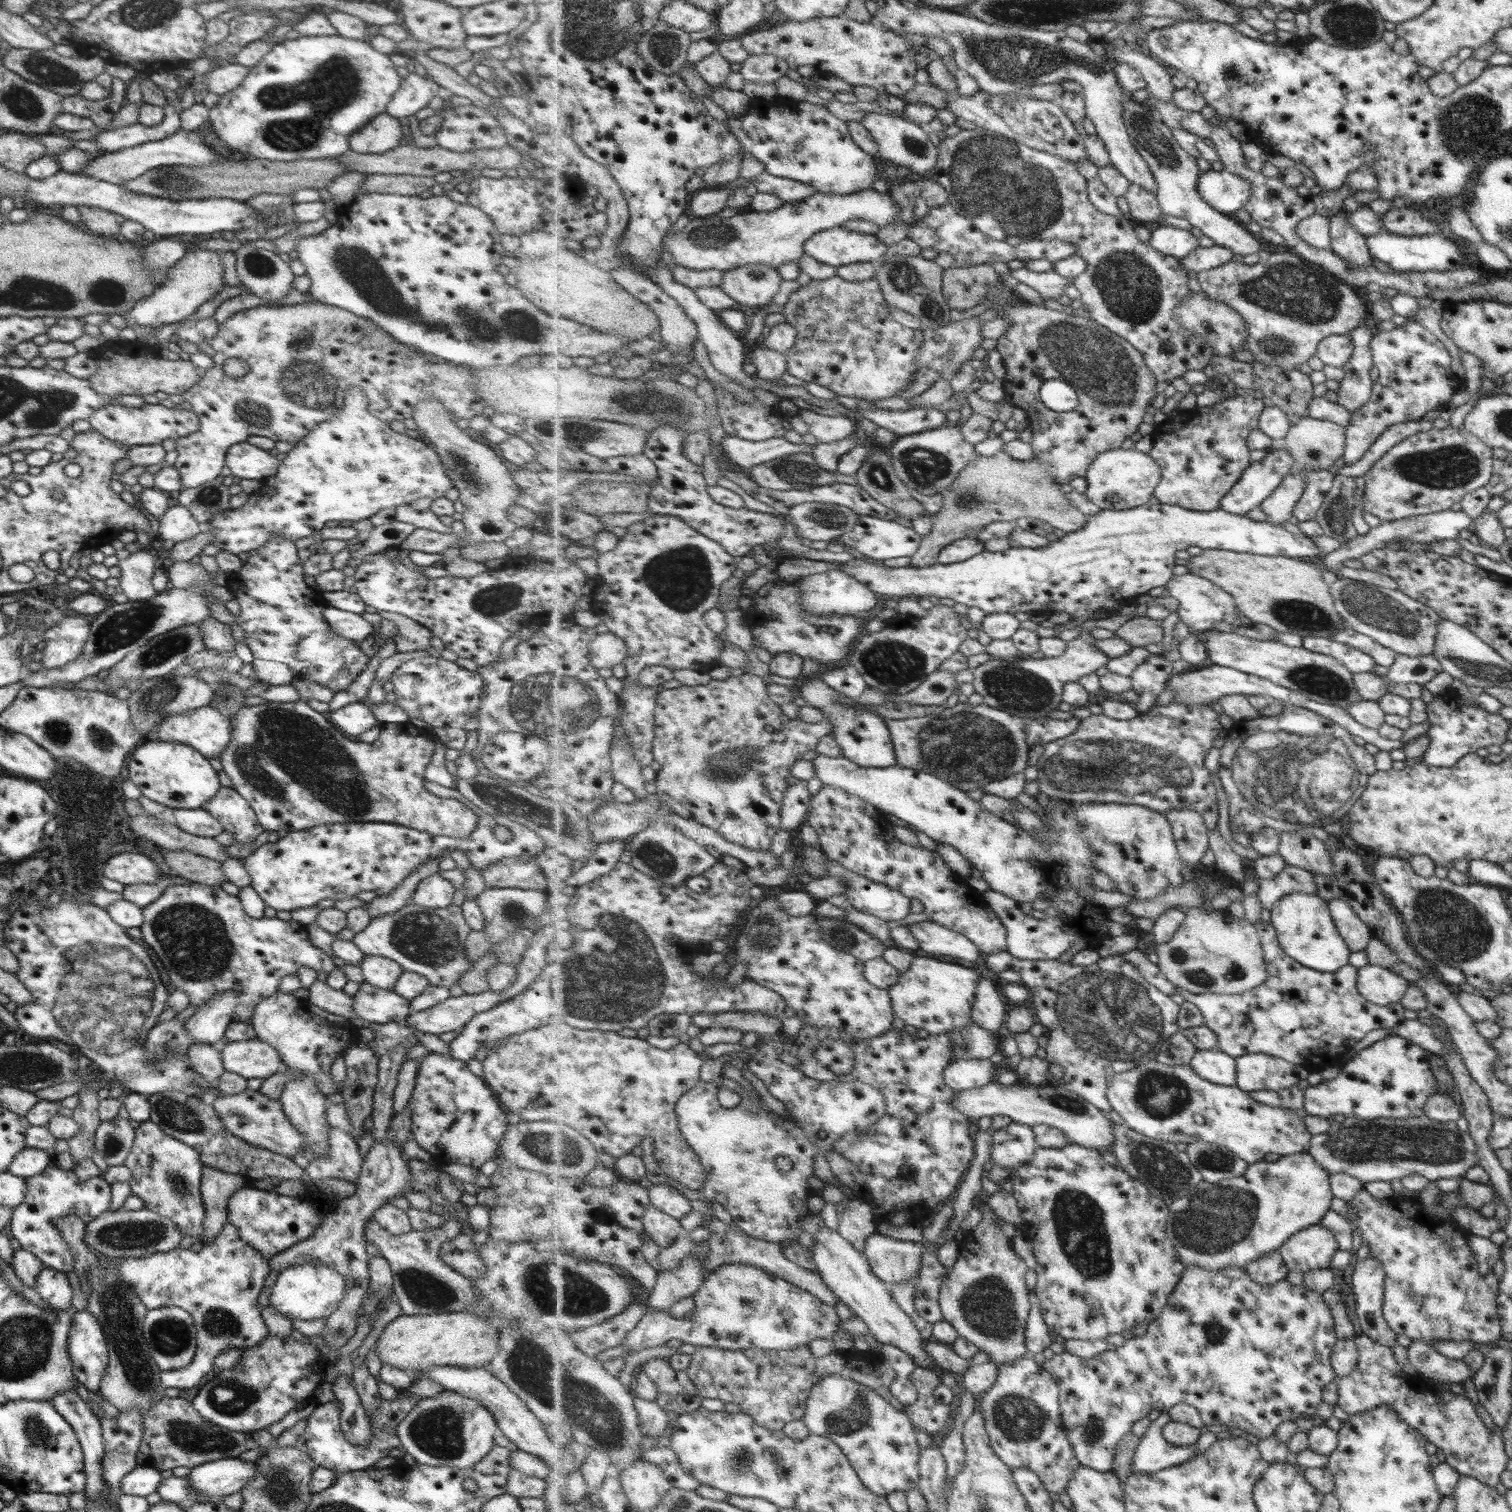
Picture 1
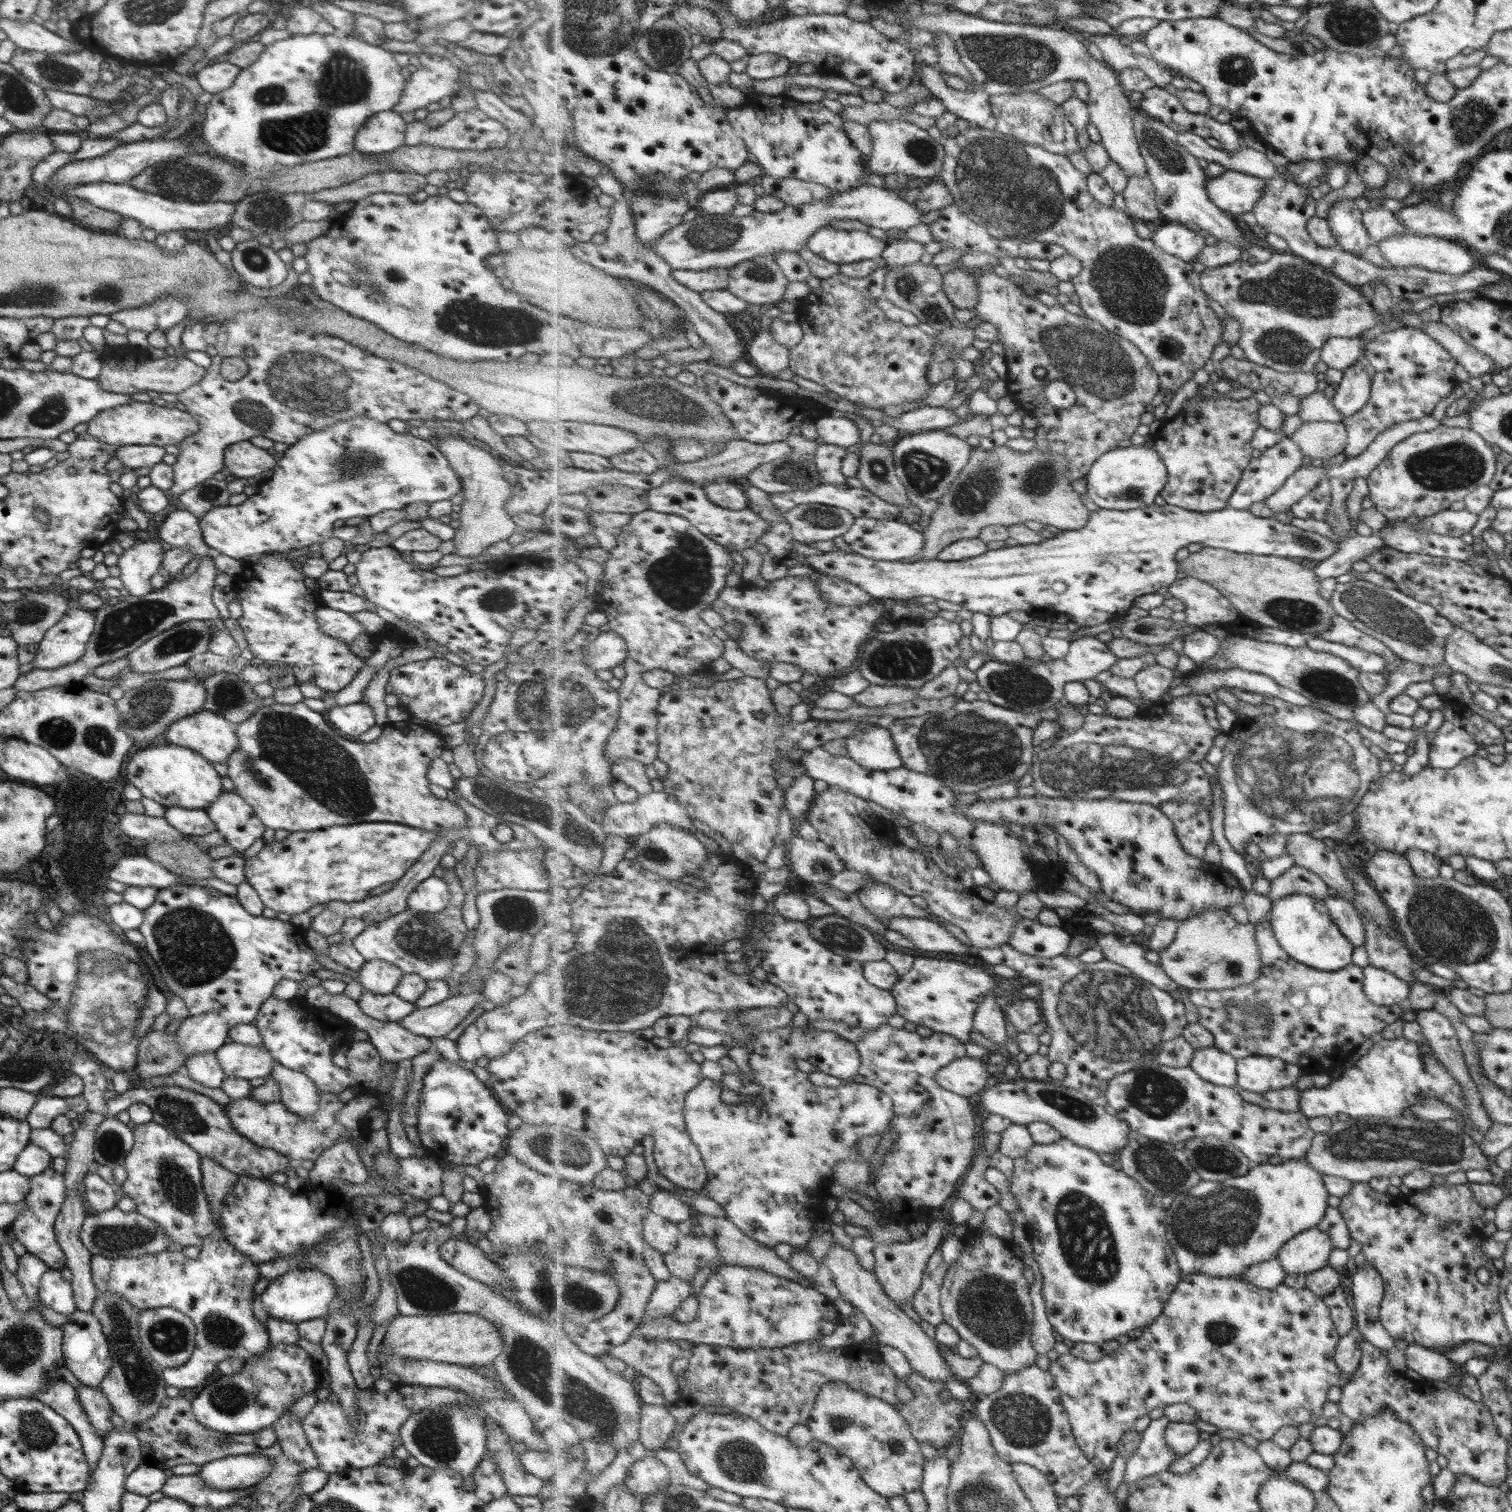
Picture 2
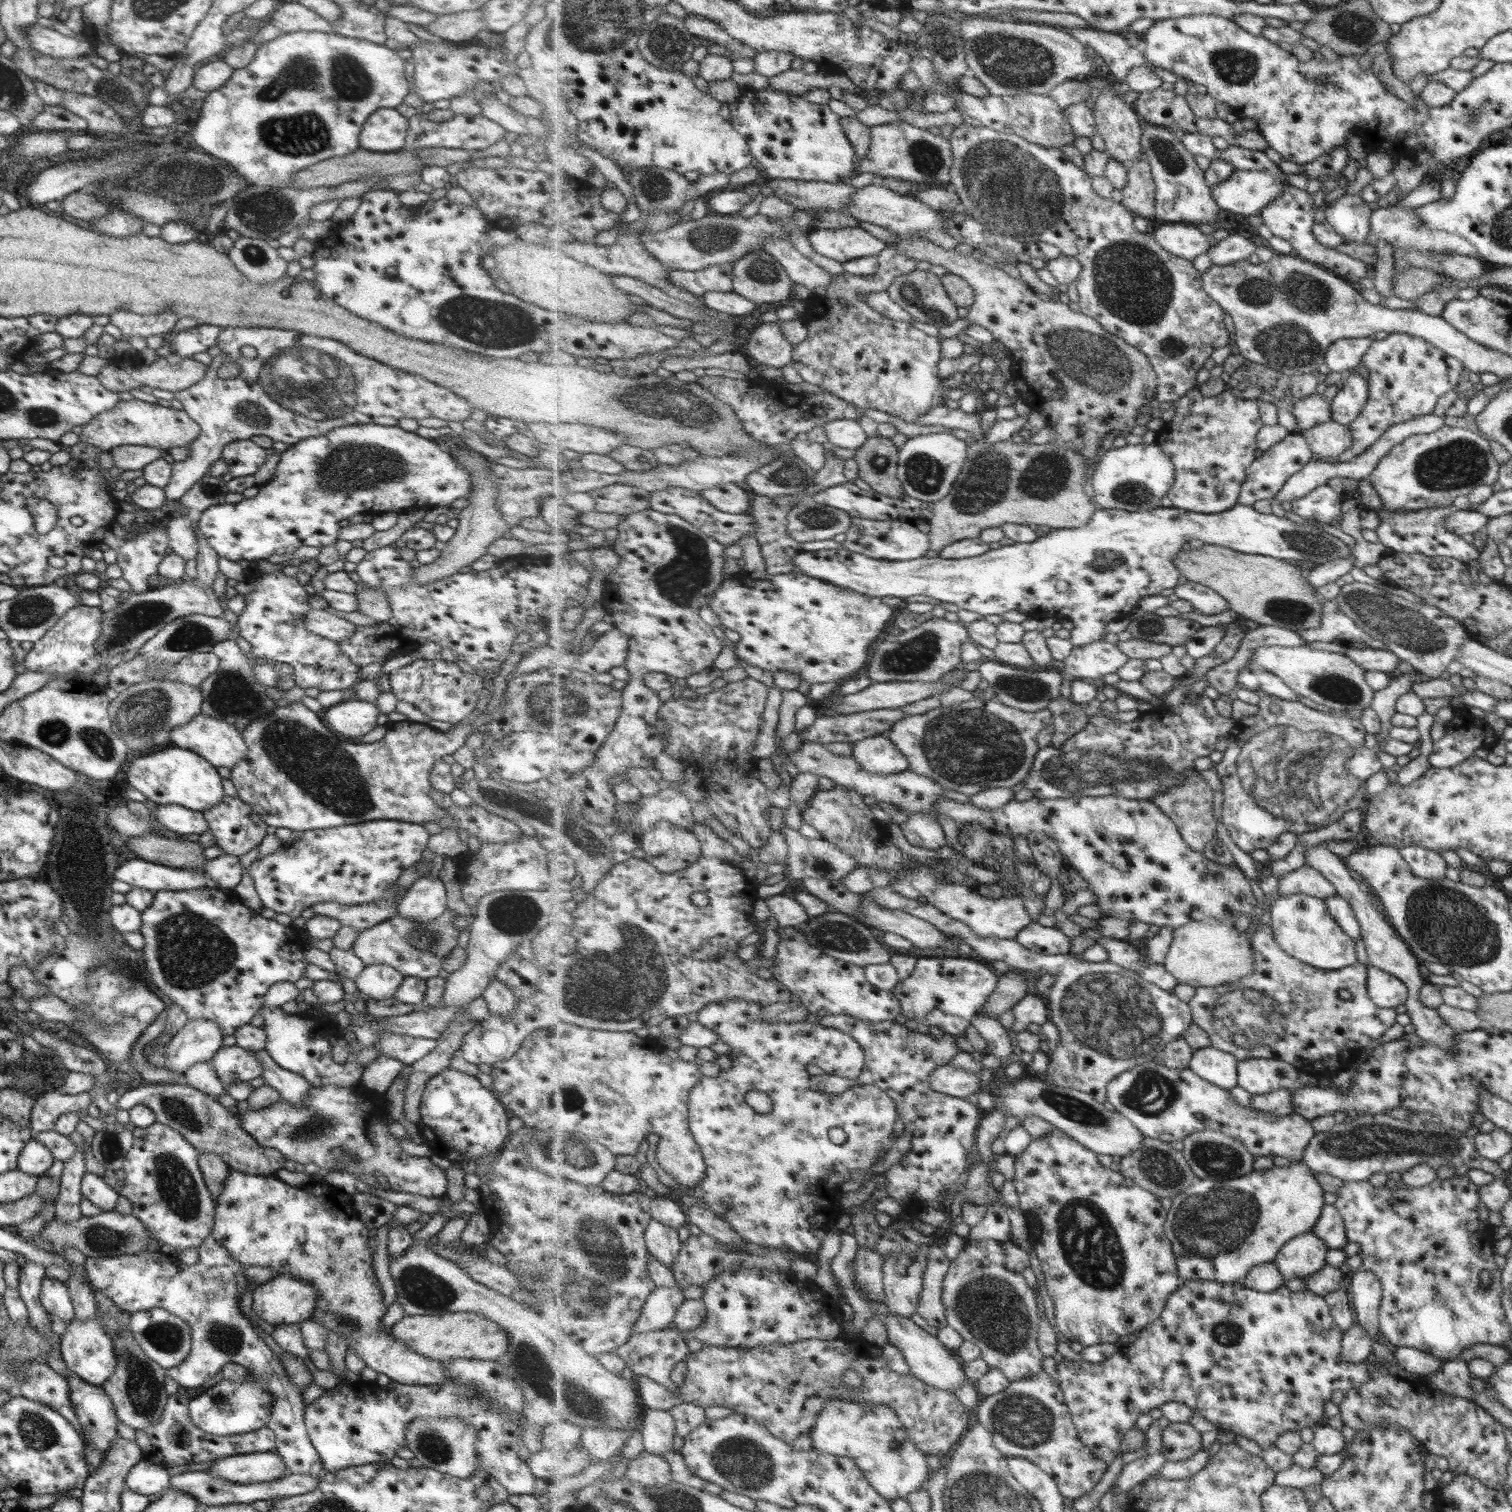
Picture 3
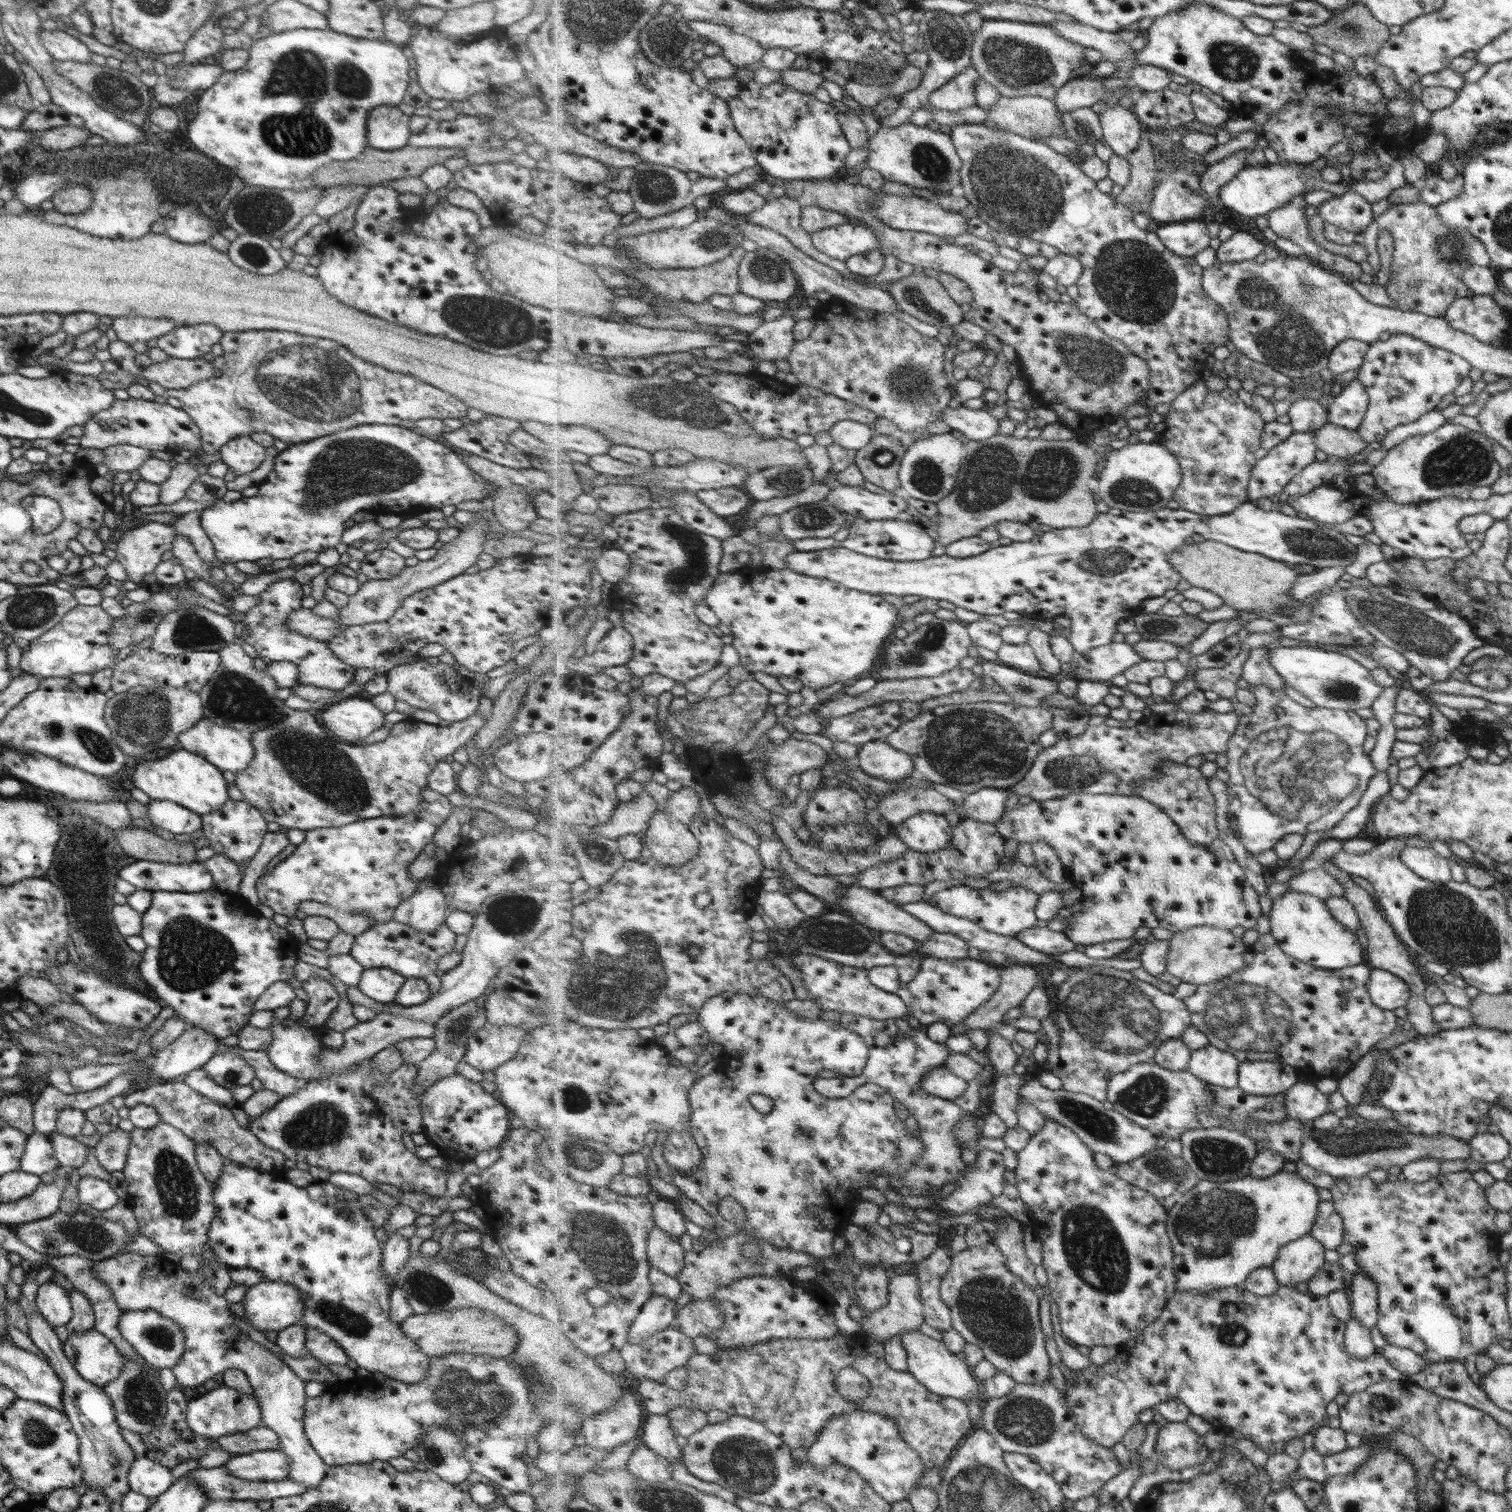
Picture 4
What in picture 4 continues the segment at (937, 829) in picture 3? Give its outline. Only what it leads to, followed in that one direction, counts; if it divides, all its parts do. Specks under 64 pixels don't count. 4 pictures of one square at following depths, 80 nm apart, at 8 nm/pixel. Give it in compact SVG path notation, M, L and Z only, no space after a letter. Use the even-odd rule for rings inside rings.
M919 813L898 826L889 826L889 835L891 832L898 834L898 837L909 846L909 848L925 853L938 852L943 850L954 837L954 826L948 821L945 815L933 813Z

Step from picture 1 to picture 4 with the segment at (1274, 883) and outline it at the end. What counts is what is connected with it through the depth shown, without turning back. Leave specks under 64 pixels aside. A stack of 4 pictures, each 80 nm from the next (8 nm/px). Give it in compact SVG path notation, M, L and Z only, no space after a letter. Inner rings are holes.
M1317 870L1301 872L1289 880L1289 890L1298 893L1312 894L1326 900L1331 897L1344 898L1344 886L1337 884L1333 876L1317 874Z

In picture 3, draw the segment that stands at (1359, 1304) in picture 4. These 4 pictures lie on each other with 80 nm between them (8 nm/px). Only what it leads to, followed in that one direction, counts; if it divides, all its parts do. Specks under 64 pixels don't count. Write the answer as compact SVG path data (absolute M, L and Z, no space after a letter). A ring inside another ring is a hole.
M1360 1267L1352 1274L1349 1292L1354 1324L1363 1328L1372 1343L1380 1344L1376 1340L1377 1336L1381 1336L1381 1330L1378 1329L1378 1304L1381 1296L1379 1280L1373 1273Z

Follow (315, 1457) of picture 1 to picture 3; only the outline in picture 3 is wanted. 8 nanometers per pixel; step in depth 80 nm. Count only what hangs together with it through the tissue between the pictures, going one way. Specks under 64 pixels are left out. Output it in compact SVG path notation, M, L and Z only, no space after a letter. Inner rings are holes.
M454 1358L440 1361L440 1364L444 1366L446 1374L448 1377L439 1384L428 1384L427 1386L413 1386L406 1384L399 1384L398 1382L389 1381L386 1386L379 1386L374 1381L361 1381L357 1380L355 1382L349 1382L349 1384L337 1384L334 1387L327 1389L324 1393L313 1400L311 1404L306 1404L304 1406L304 1427L308 1437L310 1438L310 1443L316 1450L317 1456L320 1458L323 1471L334 1471L339 1469L346 1469L350 1466L359 1466L364 1464L372 1464L376 1462L389 1461L390 1458L395 1456L395 1451L397 1448L405 1448L405 1431L408 1424L415 1420L416 1418L451 1418L456 1416L460 1418L463 1422L466 1422L469 1426L476 1428L477 1430L477 1442L474 1444L474 1457L476 1466L480 1466L491 1478L494 1478L497 1483L508 1493L508 1495L531 1495L531 1494L545 1494L550 1492L550 1490L541 1484L532 1474L530 1468L517 1457L517 1452L520 1442L520 1426L516 1425L516 1420L523 1419L522 1408L524 1405L524 1398L521 1389L514 1384L513 1381L506 1375L505 1369L500 1365L499 1361L484 1361L472 1358Z

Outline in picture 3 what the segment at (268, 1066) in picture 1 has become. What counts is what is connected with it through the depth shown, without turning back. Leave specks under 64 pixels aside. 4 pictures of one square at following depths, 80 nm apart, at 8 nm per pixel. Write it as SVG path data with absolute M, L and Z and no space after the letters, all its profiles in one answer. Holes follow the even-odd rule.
M236 1044L222 1046L211 1057L213 1067L219 1082L227 1088L238 1082L249 1082L261 1074L261 1065L252 1055L255 1051L243 1050Z

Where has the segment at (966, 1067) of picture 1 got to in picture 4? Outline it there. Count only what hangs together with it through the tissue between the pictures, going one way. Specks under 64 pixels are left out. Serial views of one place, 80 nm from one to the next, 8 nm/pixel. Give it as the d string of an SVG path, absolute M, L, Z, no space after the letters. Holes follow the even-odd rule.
M945 1066L927 1073L922 1080L922 1089L929 1094L951 1101L959 1098L965 1090L969 1090L967 1080L949 1072Z

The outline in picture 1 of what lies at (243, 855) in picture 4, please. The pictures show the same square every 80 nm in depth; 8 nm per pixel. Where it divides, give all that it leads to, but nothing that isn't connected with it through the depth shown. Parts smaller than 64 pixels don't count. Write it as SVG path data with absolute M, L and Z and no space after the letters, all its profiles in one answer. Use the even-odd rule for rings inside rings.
M220 787L211 801L203 803L201 810L215 818L222 830L231 834L239 844L252 842L264 831L247 802L231 788Z

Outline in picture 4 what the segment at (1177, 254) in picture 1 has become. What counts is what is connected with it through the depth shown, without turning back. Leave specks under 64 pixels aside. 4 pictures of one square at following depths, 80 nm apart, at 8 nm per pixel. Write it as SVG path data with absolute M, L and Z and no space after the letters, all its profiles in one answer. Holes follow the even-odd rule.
M1202 220L1166 223L1157 229L1159 239L1175 254L1194 257L1211 244L1210 230Z

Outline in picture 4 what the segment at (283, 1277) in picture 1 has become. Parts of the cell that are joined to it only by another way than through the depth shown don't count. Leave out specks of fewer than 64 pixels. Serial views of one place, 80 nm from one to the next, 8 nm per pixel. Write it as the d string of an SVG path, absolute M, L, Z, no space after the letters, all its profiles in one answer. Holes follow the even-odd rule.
M262 1281L247 1287L243 1299L244 1320L261 1333L300 1324L303 1303L295 1287L279 1281Z

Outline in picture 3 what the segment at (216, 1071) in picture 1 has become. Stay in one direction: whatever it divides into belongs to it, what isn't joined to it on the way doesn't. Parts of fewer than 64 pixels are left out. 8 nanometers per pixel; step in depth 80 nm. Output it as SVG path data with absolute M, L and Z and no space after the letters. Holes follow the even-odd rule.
M210 1060L198 1062L189 1066L182 1072L185 1085L201 1091L211 1100L217 1101L218 1096L226 1093L224 1086L219 1082Z

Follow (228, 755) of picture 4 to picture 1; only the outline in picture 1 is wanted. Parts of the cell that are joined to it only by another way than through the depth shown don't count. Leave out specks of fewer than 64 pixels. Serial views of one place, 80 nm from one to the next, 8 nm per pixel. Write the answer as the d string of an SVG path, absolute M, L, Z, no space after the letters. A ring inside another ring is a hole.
M209 705L195 710L188 710L181 714L168 714L152 733L152 738L162 742L173 742L191 747L205 759L218 759L225 751L225 747L231 739L229 719L225 714L211 708Z

